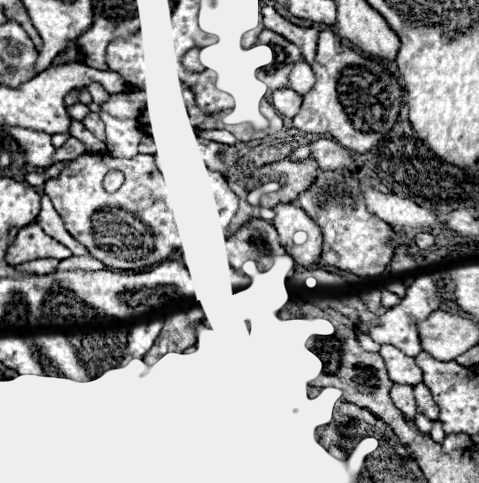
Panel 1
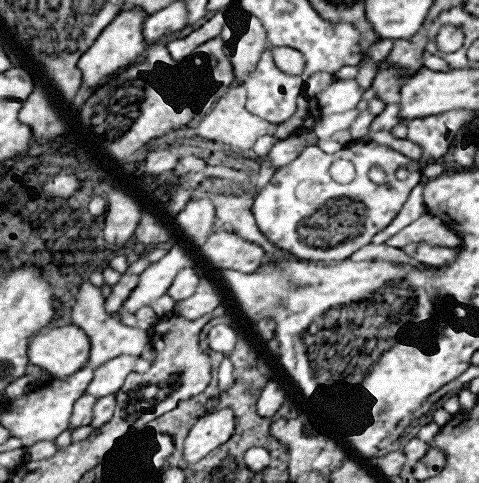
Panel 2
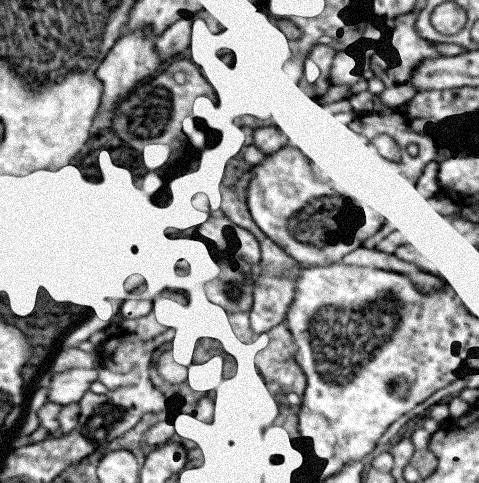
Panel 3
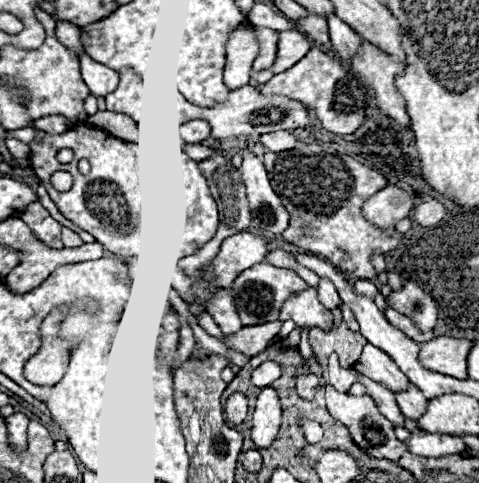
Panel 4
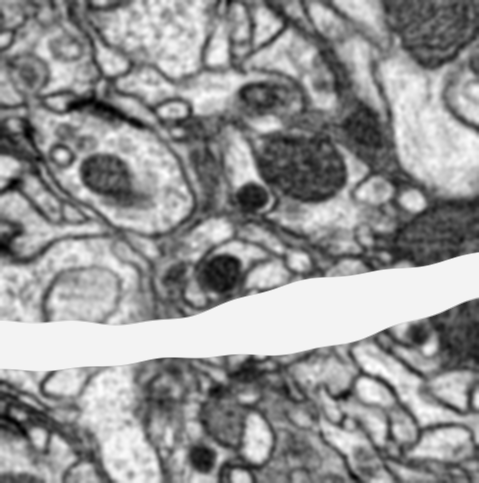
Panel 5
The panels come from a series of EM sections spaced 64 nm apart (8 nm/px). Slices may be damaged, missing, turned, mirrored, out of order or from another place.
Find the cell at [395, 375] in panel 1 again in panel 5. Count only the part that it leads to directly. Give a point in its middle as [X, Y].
[368, 389]

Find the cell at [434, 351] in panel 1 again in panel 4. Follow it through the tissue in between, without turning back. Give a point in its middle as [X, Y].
[443, 354]

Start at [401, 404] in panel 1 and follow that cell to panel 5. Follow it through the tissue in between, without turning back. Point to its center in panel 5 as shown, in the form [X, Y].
[374, 420]

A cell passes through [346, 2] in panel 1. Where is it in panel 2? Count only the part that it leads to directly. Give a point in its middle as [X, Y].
[120, 42]

